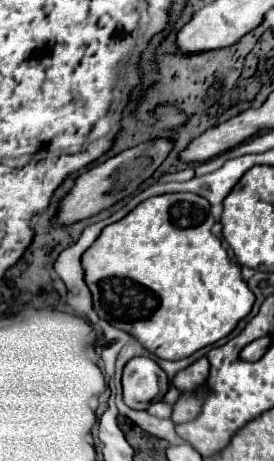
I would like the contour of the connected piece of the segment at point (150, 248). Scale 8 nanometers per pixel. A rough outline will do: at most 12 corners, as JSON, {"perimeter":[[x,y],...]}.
{"perimeter":[[195,193],[149,197],[83,255],[99,317],[161,359],[255,295]]}

